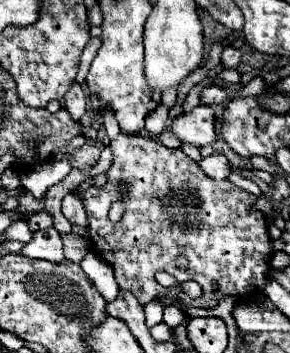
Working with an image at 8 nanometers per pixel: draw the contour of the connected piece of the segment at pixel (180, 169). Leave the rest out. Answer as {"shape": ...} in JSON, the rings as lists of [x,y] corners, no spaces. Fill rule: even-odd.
{"shape":[[[111,107],[103,111],[103,125],[107,129],[109,145],[113,151],[113,163],[107,171],[107,183],[97,189],[89,187],[83,195],[83,205],[87,211],[89,219],[89,245],[93,253],[103,259],[113,271],[115,279],[121,287],[121,291],[133,291],[133,295],[139,299],[141,305],[147,305],[157,297],[177,297],[185,301],[191,307],[205,307],[213,309],[223,297],[241,297],[247,299],[249,295],[263,295],[265,283],[269,281],[271,273],[271,259],[273,259],[273,239],[269,237],[269,223],[261,211],[249,213],[251,205],[257,201],[257,197],[249,191],[239,189],[231,181],[215,181],[205,171],[189,159],[181,149],[169,149],[149,137],[133,137],[119,133],[119,125],[115,123],[115,113],[111,113]],[[127,181],[131,191],[127,197],[121,197],[117,191],[117,183]],[[121,197],[125,205],[125,213],[121,221],[113,223],[107,213],[111,205]],[[185,255],[187,257],[187,267],[181,269],[177,267],[177,257]],[[159,271],[165,271],[177,279],[177,283],[183,281],[197,281],[203,287],[201,299],[189,299],[179,285],[175,287],[161,287],[155,279]],[[219,283],[219,291],[213,291],[211,285]]]}

